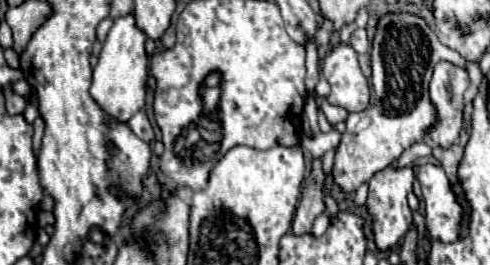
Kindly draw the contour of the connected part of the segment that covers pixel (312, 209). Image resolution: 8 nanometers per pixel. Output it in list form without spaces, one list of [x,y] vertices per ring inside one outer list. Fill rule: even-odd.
[[[322,158],[312,160],[312,170],[308,178],[304,180],[302,196],[294,214],[292,232],[294,234],[306,234],[312,230],[314,220],[326,212],[326,204],[322,200],[322,188],[324,188],[324,170],[322,170]]]

